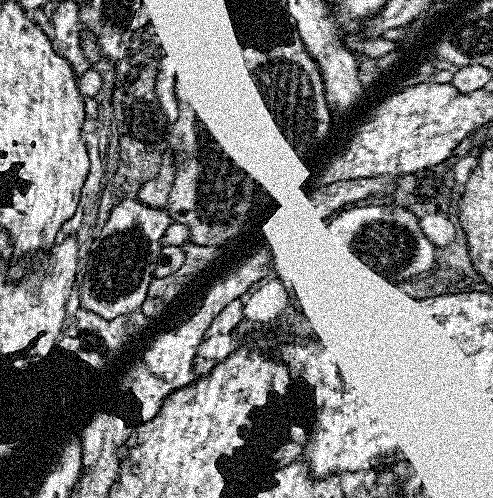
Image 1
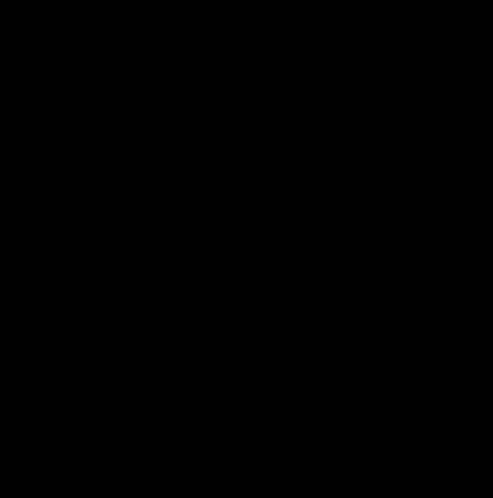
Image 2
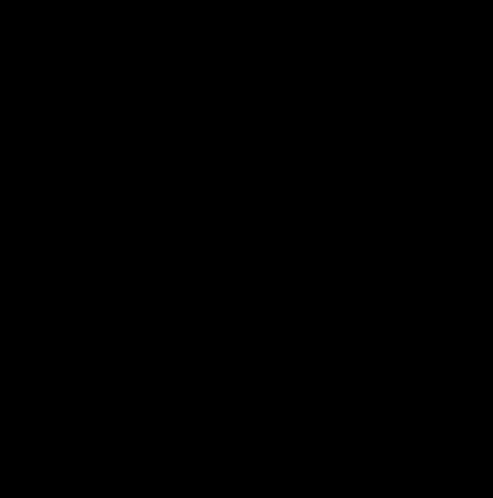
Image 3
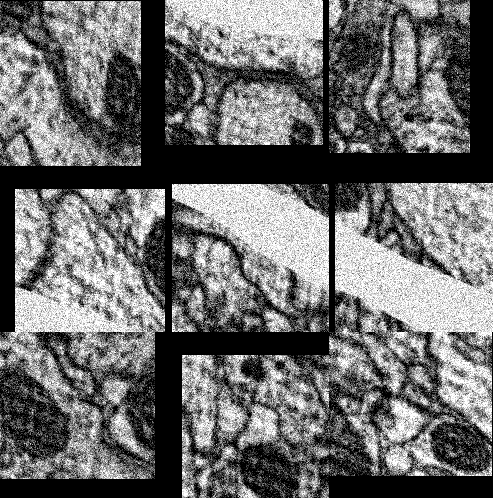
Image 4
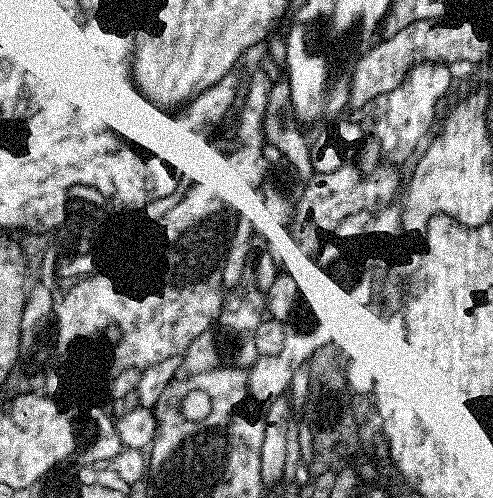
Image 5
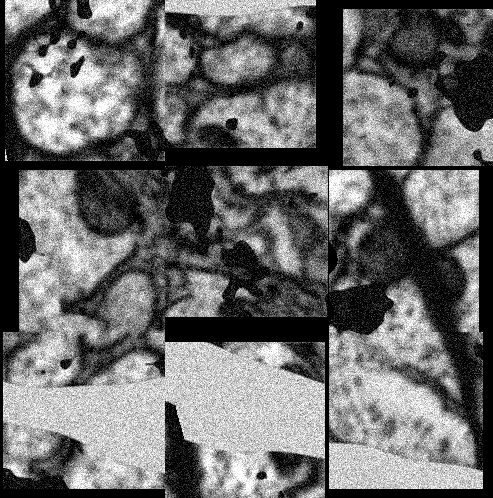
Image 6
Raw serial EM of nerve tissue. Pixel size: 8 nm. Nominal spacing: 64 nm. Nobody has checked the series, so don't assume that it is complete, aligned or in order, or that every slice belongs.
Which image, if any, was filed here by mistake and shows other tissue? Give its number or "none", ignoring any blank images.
6

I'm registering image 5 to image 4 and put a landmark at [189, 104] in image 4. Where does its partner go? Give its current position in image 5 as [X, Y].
[54, 290]

